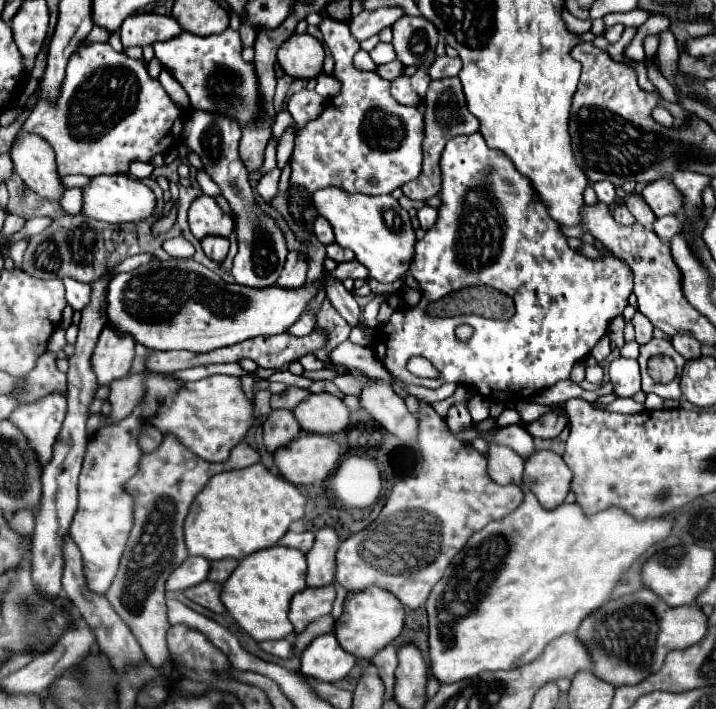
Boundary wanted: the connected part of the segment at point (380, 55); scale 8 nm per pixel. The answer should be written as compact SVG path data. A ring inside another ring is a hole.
M379 43L369 55L377 65L383 65L383 63L389 63L395 59L395 51L393 51L391 43Z

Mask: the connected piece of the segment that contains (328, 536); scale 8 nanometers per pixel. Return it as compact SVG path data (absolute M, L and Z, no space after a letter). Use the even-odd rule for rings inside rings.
M321 527L315 535L313 549L307 553L307 585L309 587L323 587L333 583L337 547L339 547L339 537L335 529Z

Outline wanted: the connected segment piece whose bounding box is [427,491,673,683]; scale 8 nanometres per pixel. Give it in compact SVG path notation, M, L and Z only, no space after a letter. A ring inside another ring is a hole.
M529 491L517 511L489 523L477 531L467 545L455 555L441 581L435 583L427 597L429 613L429 659L431 675L439 683L455 683L479 675L481 671L499 671L521 667L565 633L575 633L585 615L609 601L609 595L631 563L653 543L671 533L671 519L635 521L619 507L609 507L593 517L583 515L581 507L559 505L547 511Z

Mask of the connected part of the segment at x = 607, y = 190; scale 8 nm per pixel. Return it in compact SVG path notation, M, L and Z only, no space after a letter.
M601 181L601 183L595 183L593 189L595 189L595 193L597 193L597 199L603 201L603 203L607 203L607 205L611 205L611 203L617 199L617 195L615 195L615 185L613 185L613 183Z

